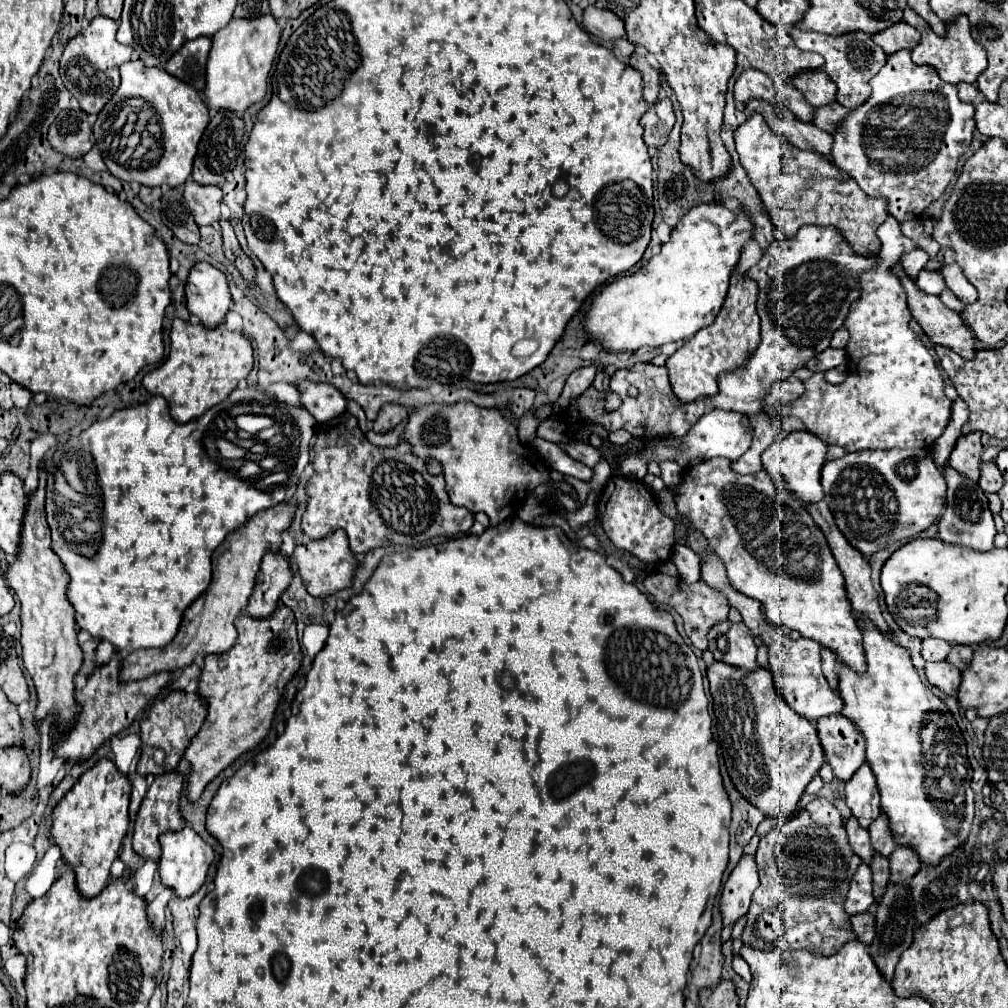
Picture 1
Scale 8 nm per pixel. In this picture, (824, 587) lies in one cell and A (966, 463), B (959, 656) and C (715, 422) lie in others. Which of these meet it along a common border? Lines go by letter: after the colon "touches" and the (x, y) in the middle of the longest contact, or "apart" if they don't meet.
A: apart
B: apart
C: touches (709, 458)

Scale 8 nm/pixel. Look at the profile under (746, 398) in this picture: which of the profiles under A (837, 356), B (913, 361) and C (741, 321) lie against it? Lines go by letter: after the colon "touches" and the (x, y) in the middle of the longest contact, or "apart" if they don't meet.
A: touches (815, 355)
B: touches (859, 287)
C: touches (755, 349)

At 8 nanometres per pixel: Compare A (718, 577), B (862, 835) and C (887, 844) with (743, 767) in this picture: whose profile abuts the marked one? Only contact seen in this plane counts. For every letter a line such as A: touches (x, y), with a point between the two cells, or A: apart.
A: touches (785, 699)
B: apart
C: apart

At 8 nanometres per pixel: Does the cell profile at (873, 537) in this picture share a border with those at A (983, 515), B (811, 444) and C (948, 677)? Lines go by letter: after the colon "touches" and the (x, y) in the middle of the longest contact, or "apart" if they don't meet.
A: touches (946, 494)
B: touches (820, 480)
C: apart

